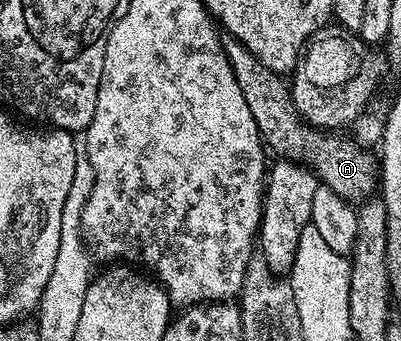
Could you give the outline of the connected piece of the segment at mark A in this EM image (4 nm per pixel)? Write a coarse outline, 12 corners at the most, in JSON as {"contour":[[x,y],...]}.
{"contour":[[225,35],[224,53],[277,157],[343,200],[378,188],[378,160],[304,123],[283,75]]}

